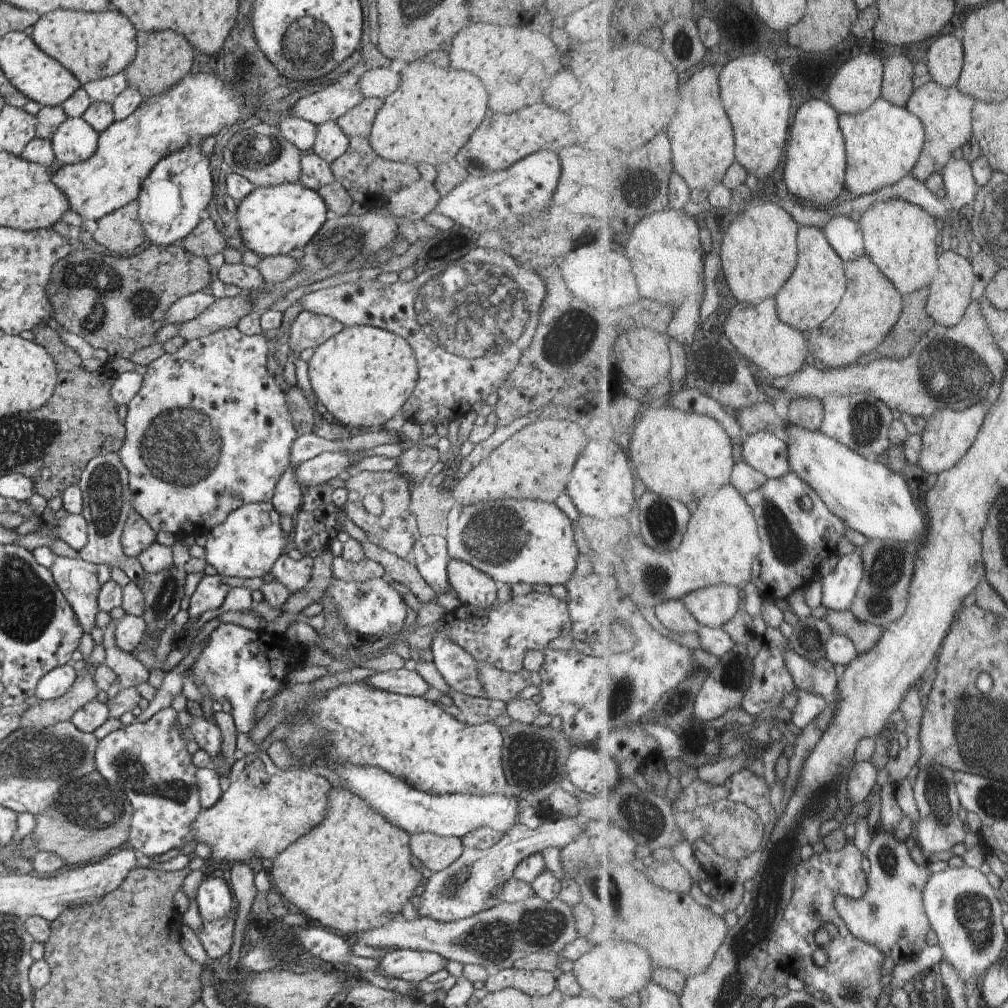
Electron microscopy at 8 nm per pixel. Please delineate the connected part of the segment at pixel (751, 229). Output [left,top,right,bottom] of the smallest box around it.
[722,202,802,303]

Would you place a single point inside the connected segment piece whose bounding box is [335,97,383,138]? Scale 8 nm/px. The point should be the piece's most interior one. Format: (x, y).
(358, 121)

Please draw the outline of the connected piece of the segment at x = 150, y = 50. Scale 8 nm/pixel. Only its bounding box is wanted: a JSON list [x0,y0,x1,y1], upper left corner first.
[124,30,195,98]

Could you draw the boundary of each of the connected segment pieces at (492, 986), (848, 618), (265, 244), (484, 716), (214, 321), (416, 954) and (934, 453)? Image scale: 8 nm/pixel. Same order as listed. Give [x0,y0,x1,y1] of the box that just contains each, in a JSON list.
[[485,968,556,998],[827,609,887,654],[237,183,330,257],[448,688,507,726],[178,292,254,341],[378,949,446,983],[920,401,991,475]]

